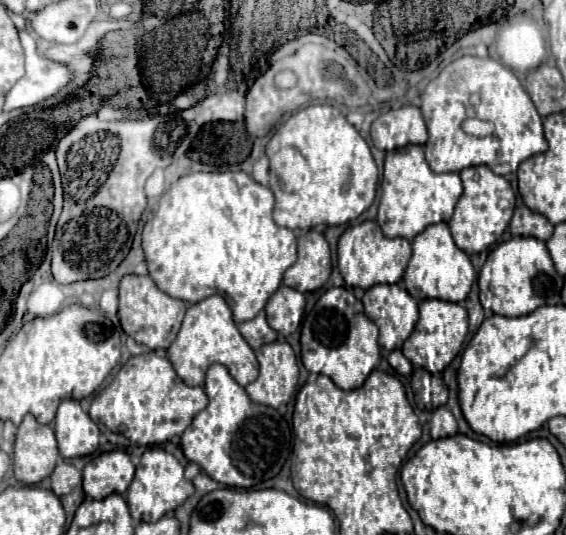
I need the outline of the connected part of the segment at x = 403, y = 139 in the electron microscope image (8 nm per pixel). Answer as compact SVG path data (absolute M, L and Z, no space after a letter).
M403 106L381 114L371 124L371 140L383 152L409 144L423 146L427 142L427 128L421 110L417 106Z

